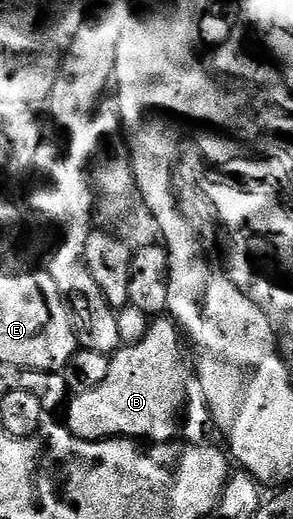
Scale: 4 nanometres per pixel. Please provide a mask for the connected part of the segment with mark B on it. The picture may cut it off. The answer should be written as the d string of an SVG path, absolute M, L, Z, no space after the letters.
M168 317L157 318L155 322L149 326L146 337L142 341L121 346L120 350L117 351L115 355L111 356L111 358L109 358L108 372L106 373L106 377L102 380L102 382L94 389L90 389L86 393L75 396L75 398L73 398L71 402L67 404L66 412L67 411L68 420L66 420L66 426L68 430L71 431L73 435L77 435L77 437L80 439L90 439L93 441L99 441L101 439L135 439L137 441L147 441L149 444L174 443L177 441L203 444L205 440L207 440L204 438L206 438L208 435L208 427L210 431L208 402L202 393L202 385L198 381L198 377L196 376L189 356L186 354L186 347L182 342L181 332L178 330L175 322L173 322L173 320Z

